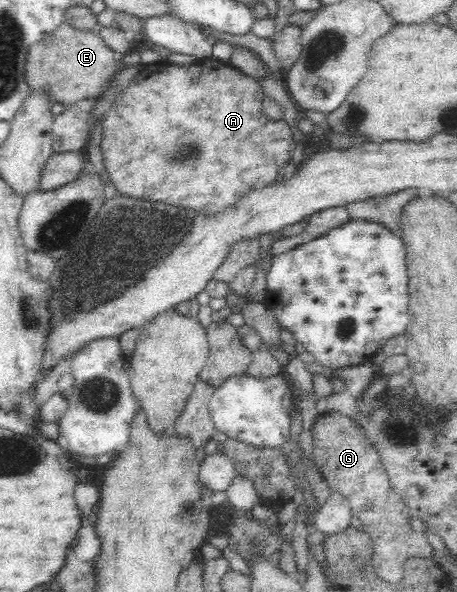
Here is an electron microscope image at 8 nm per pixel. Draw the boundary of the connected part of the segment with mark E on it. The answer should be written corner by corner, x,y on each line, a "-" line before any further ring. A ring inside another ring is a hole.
65,22
45,40
28,48
24,79
32,92
47,90
52,103
74,105
83,98
99,98
110,86
111,79
122,67
122,62
96,31
83,32

